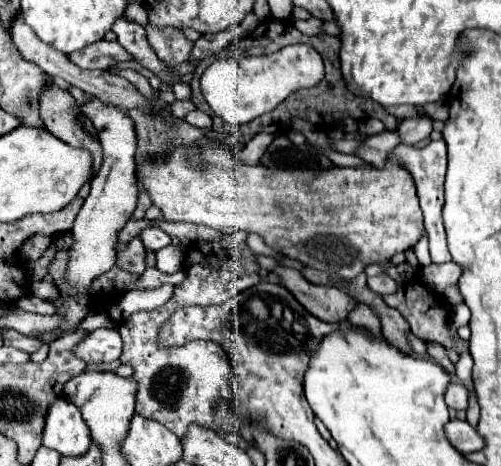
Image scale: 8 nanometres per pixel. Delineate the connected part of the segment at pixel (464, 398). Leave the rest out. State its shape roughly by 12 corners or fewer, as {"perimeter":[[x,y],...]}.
{"perimeter":[[450,381],[444,397],[452,409],[466,409],[468,391]]}

